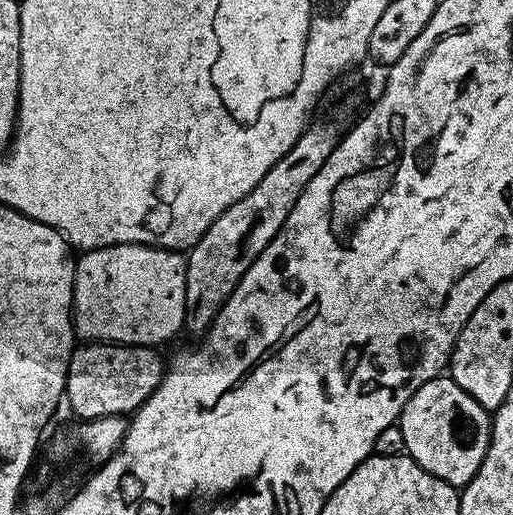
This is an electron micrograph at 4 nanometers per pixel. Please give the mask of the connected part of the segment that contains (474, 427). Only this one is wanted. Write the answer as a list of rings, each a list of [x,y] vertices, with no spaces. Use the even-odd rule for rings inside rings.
[[[440,375],[417,387],[417,391],[413,391],[413,395],[405,403],[397,424],[401,435],[405,435],[406,456],[412,457],[437,479],[456,487],[467,485],[469,479],[477,475],[477,467],[481,467],[481,459],[485,459],[485,451],[491,438],[491,417],[488,410],[483,409],[481,403],[473,399],[473,395],[461,391],[461,387],[457,387],[450,375]]]

